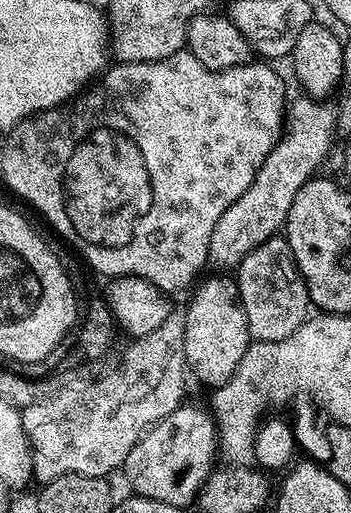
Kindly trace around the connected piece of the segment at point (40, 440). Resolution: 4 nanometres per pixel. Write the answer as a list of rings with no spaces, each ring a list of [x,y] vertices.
[[[173,309],[158,329],[145,337],[134,340],[132,347],[123,355],[123,360],[108,375],[96,383],[87,383],[83,388],[67,387],[56,390],[50,399],[42,399],[22,408],[25,437],[31,446],[32,472],[40,484],[53,481],[62,475],[77,473],[97,477],[110,476],[110,471],[119,471],[129,457],[129,449],[149,429],[173,413],[184,402],[183,382],[189,379],[185,361],[185,314]]]

